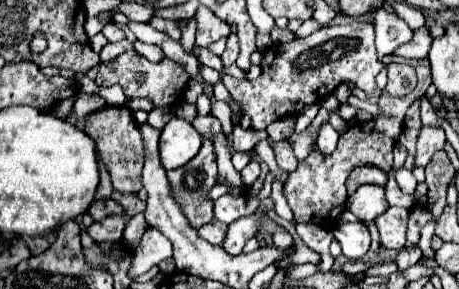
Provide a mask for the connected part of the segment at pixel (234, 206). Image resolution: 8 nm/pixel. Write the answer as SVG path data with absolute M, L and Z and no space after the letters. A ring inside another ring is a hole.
M261 190L257 196L251 194L241 194L241 196L221 196L219 200L215 200L215 218L221 222L235 222L243 216L253 214L261 200L265 200L269 196L269 190Z

